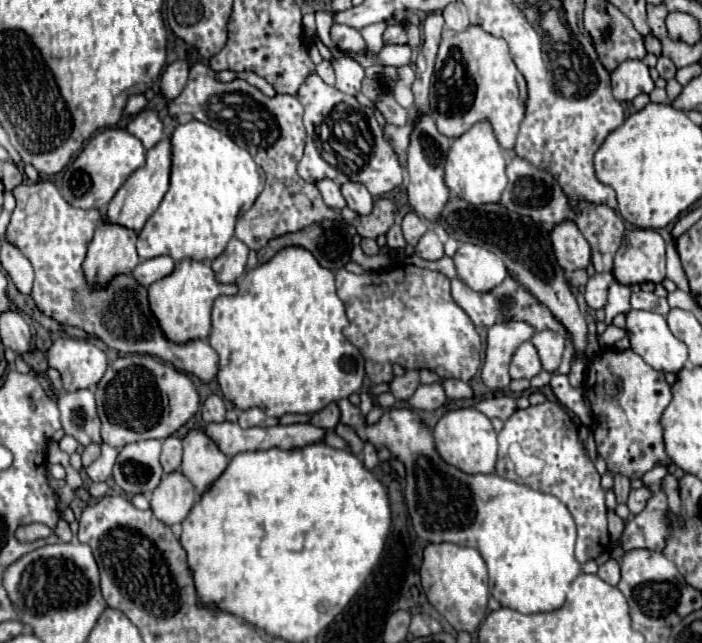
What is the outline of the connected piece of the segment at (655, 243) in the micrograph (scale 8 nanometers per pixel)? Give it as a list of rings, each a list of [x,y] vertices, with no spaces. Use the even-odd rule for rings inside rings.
[[[631,228],[623,234],[621,250],[615,254],[613,276],[617,282],[645,284],[665,280],[665,240],[659,232]]]

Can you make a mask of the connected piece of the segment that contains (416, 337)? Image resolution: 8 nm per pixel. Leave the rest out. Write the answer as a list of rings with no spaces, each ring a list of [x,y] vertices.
[[[399,266],[387,272],[365,272],[361,276],[347,270],[337,272],[337,296],[347,308],[349,326],[343,330],[347,340],[359,348],[365,358],[365,372],[373,384],[385,384],[393,380],[393,364],[405,370],[427,368],[441,380],[459,378],[471,380],[481,364],[481,336],[465,310],[455,304],[449,292],[449,278],[441,272],[433,272],[417,266]]]

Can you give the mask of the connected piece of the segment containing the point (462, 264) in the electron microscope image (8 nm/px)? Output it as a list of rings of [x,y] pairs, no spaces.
[[[461,244],[453,260],[459,280],[463,280],[469,288],[477,292],[489,292],[507,278],[507,268],[503,260],[487,248],[475,244]]]

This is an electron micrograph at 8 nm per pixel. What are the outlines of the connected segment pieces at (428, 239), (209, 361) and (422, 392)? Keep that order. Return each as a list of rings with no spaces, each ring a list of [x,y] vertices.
[[[433,230],[425,232],[423,238],[419,240],[419,244],[415,246],[415,254],[423,260],[439,260],[443,258],[443,242],[437,238],[437,234]]]
[[[51,182],[21,184],[13,190],[17,208],[11,214],[7,238],[31,260],[35,268],[33,300],[37,308],[59,324],[81,328],[83,332],[103,340],[109,348],[121,354],[151,354],[171,362],[179,370],[187,370],[211,382],[217,374],[217,352],[207,340],[191,340],[187,344],[173,344],[161,332],[147,300],[147,288],[141,286],[131,274],[117,274],[105,286],[93,286],[83,272],[83,260],[93,240],[95,224],[101,216],[99,210],[81,210],[71,206]]]
[[[439,380],[429,386],[419,386],[417,392],[411,396],[409,404],[417,410],[437,410],[439,406],[445,404],[445,400],[447,400],[447,396],[445,396],[443,384]]]

